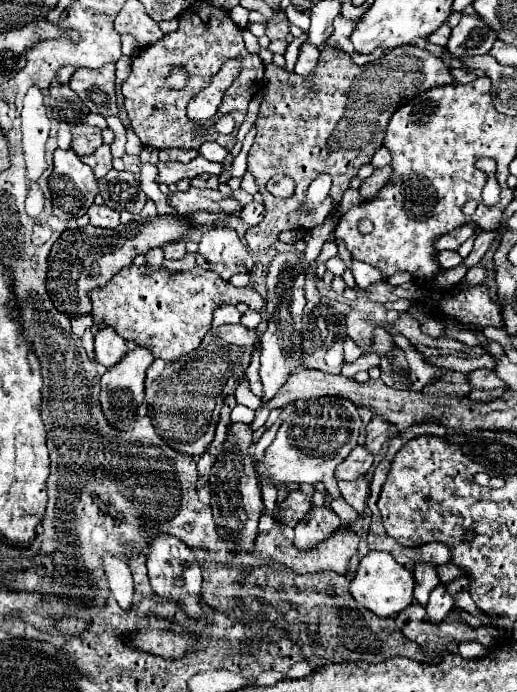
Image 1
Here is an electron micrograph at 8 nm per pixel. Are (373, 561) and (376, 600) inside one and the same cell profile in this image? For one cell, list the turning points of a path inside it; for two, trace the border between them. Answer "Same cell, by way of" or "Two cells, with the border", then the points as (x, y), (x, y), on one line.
Same cell, by way of (377, 578)

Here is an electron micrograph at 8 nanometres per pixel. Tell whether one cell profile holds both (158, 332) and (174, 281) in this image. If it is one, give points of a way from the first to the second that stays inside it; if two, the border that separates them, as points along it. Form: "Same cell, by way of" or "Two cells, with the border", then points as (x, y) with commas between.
Same cell, by way of (184, 306)

